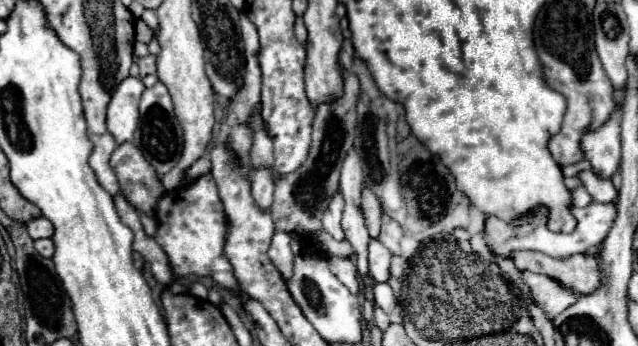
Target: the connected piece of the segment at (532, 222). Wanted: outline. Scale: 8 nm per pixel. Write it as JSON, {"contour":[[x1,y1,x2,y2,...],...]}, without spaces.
{"contour":[[592,201,588,207,572,209,574,217,578,219,578,225,574,229,574,233,552,233,546,229,546,209,538,207,532,213,528,213,526,217,514,221,514,223,506,223,498,217,490,217,486,221,486,239,492,245,492,253,498,253,500,257,508,259,512,251,542,251,550,257,568,257,574,253,588,253,592,251,596,245,600,245,606,237,606,233,610,231,614,219,616,219,616,203,596,203]]}

